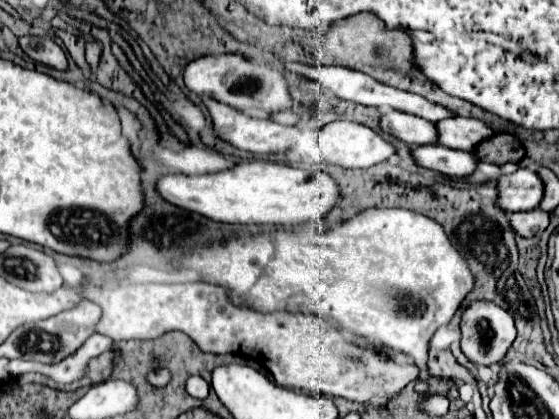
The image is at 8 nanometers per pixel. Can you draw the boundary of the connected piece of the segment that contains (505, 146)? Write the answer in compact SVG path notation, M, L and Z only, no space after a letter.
M495 133L493 137L481 141L475 147L475 155L479 161L505 165L505 163L517 163L525 155L525 149L515 137L507 133Z

